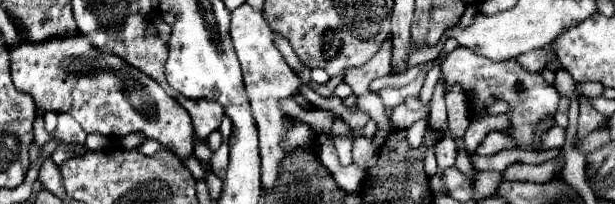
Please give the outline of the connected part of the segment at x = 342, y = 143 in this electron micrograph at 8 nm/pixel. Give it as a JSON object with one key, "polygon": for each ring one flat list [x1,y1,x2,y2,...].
{"polygon":[[334,137,336,149,338,149,338,157,342,159,342,165,350,165,352,163,352,153,350,153,350,139,348,137]]}

